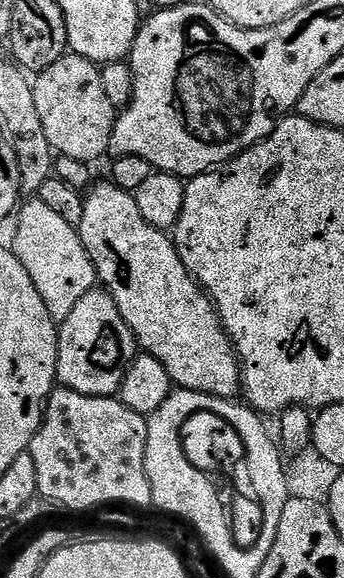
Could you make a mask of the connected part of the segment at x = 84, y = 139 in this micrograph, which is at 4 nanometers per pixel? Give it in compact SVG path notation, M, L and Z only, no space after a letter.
M67 53L66 57L56 60L56 64L41 71L32 85L36 109L40 112L44 133L54 152L63 158L94 164L101 154L109 151L116 108L104 93L102 71L95 63L79 54Z

